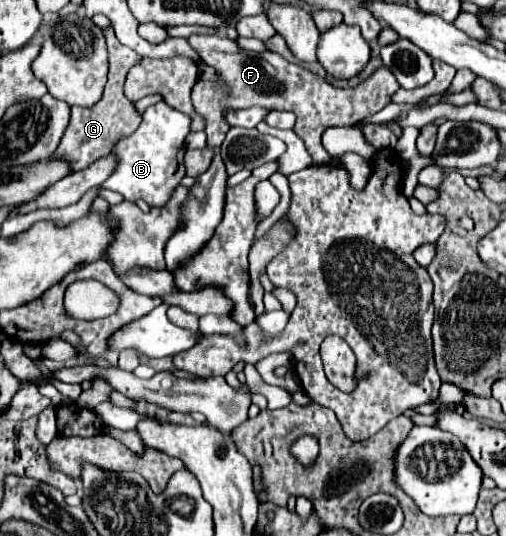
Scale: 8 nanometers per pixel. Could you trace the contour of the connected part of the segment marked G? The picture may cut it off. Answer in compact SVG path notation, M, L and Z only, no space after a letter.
M105 27L103 35L107 39L107 49L109 49L109 79L105 85L105 93L89 109L71 107L69 127L61 139L61 145L57 147L59 153L65 153L65 157L69 157L69 161L73 161L73 171L87 169L91 163L107 157L111 153L113 141L117 141L117 137L133 133L133 129L137 129L137 125L141 123L141 115L135 109L135 103L129 101L123 93L127 73L131 67L137 65L137 61L141 61L141 57L137 53L133 53L129 47L121 45L111 27Z

